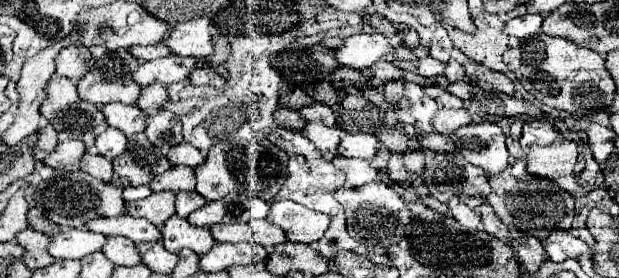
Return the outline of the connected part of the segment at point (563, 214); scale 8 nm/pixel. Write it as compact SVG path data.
M514 164L508 170L502 170L498 174L490 176L492 192L488 196L488 204L494 208L498 218L508 226L510 232L522 232L526 236L536 236L538 240L544 240L548 232L556 230L570 230L574 220L574 198L564 192L558 184L552 180L536 178L530 174L514 174Z

